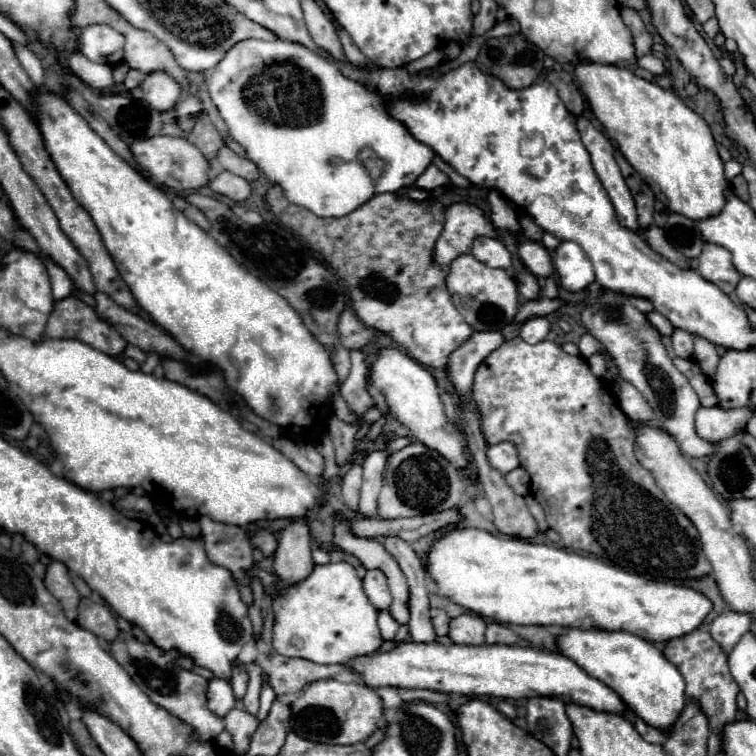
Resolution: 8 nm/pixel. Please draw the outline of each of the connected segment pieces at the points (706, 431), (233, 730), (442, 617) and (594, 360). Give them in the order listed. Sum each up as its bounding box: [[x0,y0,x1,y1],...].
[[695,407,751,443],[225,707,257,755],[431,609,451,637],[587,353,605,379]]

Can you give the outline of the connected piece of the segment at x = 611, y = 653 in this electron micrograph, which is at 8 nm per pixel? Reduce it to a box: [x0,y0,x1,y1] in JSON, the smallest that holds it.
[557,629,685,729]

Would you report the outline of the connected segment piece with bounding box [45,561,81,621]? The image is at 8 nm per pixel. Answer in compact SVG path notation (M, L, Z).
M53 561L47 569L47 575L45 575L45 587L59 599L67 619L75 621L77 619L77 607L79 607L79 601L81 601L81 595L77 593L71 577L69 577L69 571L65 567L65 563L61 561Z

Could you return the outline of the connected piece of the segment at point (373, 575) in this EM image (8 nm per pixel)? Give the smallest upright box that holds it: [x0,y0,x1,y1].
[363,569,389,609]

